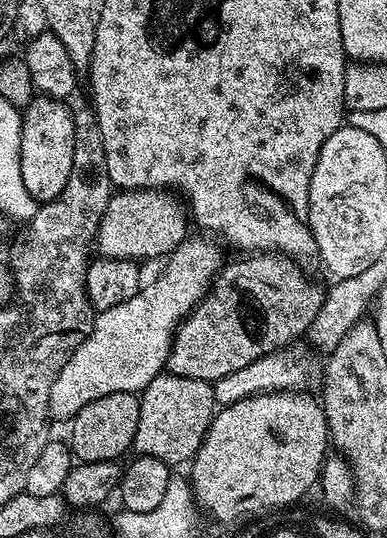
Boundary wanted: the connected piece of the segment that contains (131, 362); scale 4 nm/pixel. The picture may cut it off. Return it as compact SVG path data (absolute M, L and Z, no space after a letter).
M193 236L186 238L168 255L163 272L152 282L144 283L135 296L117 304L114 308L98 311L93 319L90 336L73 350L73 354L59 376L52 382L51 400L49 401L49 417L71 420L91 401L114 392L140 393L168 365L170 346L173 334L180 326L182 319L200 302L208 290L211 281L220 269L221 260L215 245L207 244Z

